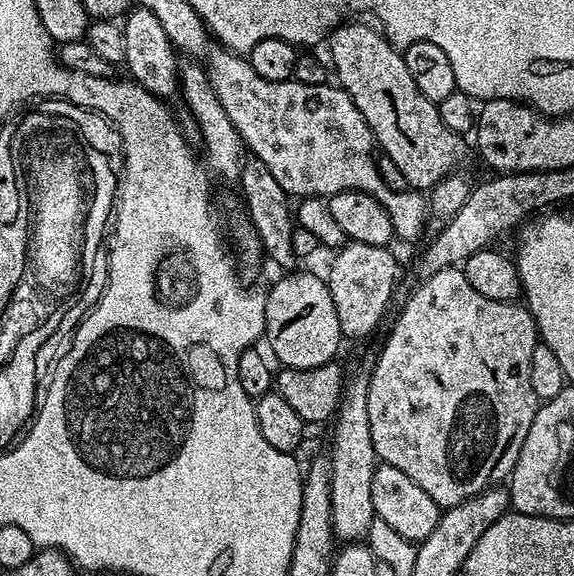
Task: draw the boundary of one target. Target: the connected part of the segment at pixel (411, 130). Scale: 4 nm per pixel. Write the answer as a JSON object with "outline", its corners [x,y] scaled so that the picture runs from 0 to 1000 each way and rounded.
{"outline":[[[594,40],[578,52],[570,66],[571,92],[578,97],[577,118],[582,122],[584,139],[591,153],[601,155],[624,193],[631,193],[631,207],[645,220],[653,250],[660,264],[671,273],[686,276],[686,285],[700,304],[707,304],[713,323],[720,330],[746,332],[754,321],[761,321],[784,300],[793,300],[803,292],[819,252],[815,252],[803,233],[784,227],[777,214],[770,214],[770,200],[754,175],[742,172],[735,158],[714,137],[714,122],[704,108],[704,95],[688,78],[681,78],[676,66],[662,56],[660,49],[641,43],[606,43],[613,40]]]}

